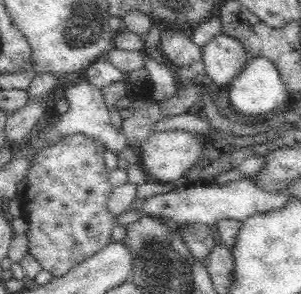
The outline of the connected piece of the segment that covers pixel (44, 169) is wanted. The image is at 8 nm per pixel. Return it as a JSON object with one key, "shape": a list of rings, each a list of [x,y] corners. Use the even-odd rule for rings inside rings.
{"shape":[[[73,134],[58,139],[56,143],[36,150],[31,166],[25,178],[29,183],[20,194],[22,203],[22,216],[28,221],[29,254],[33,255],[42,266],[50,271],[53,277],[66,275],[78,263],[92,257],[97,251],[104,249],[110,243],[112,229],[116,227],[114,215],[107,209],[113,187],[108,182],[109,168],[104,164],[104,146],[98,140],[83,134]]]}

